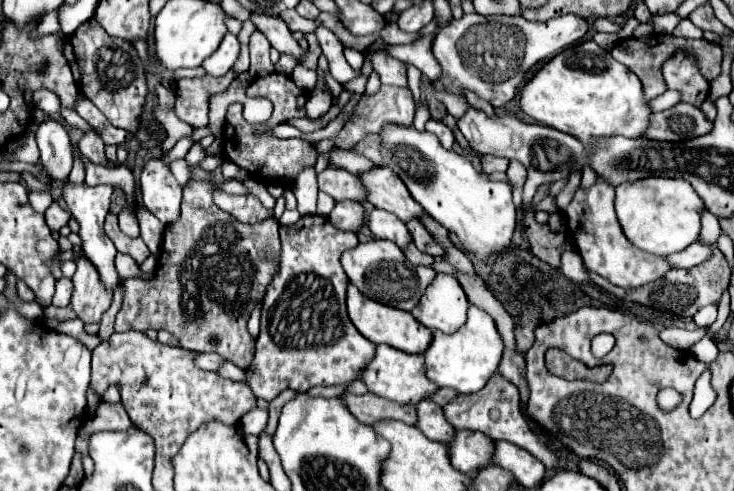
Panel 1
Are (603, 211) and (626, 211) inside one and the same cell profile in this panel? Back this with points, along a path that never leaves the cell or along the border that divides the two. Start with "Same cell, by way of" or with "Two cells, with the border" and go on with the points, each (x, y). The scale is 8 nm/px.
Two cells, with the border (616, 189), (614, 207), (624, 235), (639, 250), (644, 250), (652, 255), (668, 257)

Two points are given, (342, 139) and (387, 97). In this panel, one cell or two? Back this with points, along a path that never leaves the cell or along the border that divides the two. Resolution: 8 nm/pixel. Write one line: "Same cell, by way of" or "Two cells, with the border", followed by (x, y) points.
Same cell, by way of (364, 119)

